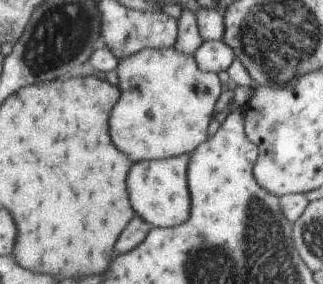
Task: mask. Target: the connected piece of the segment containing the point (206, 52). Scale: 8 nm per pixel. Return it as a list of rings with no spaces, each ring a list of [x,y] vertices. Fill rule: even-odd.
[[[225,40],[204,42],[196,53],[201,69],[215,73],[229,69],[236,57],[237,51]]]

